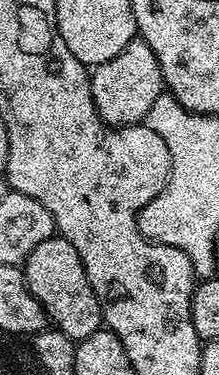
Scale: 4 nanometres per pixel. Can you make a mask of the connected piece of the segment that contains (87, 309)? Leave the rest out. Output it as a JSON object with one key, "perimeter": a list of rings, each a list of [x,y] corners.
{"perimeter":[[[52,237],[41,241],[41,245],[37,245],[33,253],[29,253],[21,270],[23,282],[33,293],[33,297],[37,297],[54,330],[78,341],[104,326],[103,310],[97,301],[97,293],[93,285],[89,285],[89,277],[85,273],[85,265],[77,249],[73,249],[73,245],[69,245],[67,239]]]}

